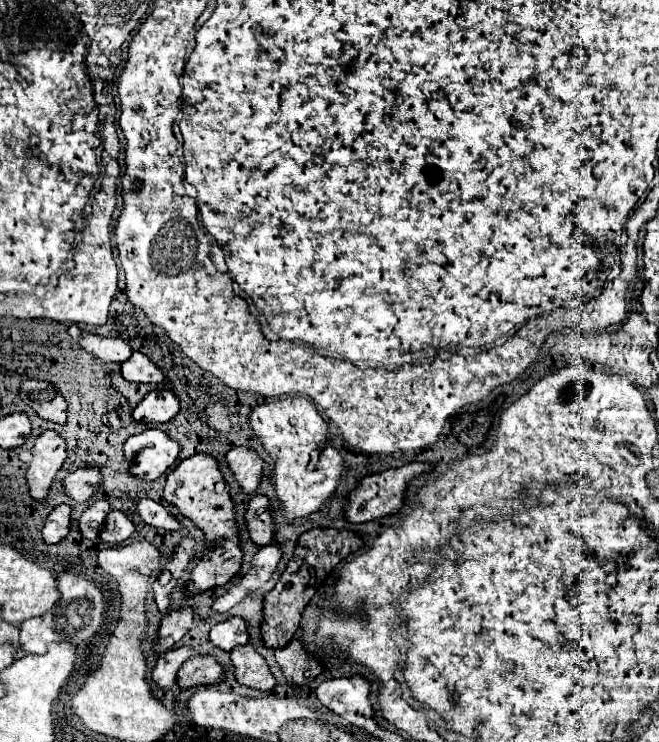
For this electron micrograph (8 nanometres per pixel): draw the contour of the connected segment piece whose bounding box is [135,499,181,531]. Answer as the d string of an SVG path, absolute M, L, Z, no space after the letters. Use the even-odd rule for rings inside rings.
M141 499L135 503L135 513L143 519L143 523L157 527L157 529L181 529L179 521L175 517L171 517L165 507L153 499Z

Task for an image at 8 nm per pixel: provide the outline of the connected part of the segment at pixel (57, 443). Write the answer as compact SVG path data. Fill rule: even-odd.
M49 429L35 439L31 453L33 453L33 459L27 467L25 481L29 487L29 495L35 501L43 501L47 497L53 477L57 475L57 471L61 469L67 457L67 447L65 447L65 441L55 431Z

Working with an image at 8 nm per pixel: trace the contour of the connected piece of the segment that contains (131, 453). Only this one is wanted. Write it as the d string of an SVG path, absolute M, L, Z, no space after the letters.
M147 429L133 435L123 445L125 461L129 463L129 475L143 481L155 481L165 473L169 465L175 463L179 455L179 445L159 429Z

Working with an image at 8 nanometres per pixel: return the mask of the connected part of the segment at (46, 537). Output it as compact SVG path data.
M59 505L49 513L49 517L41 529L41 537L43 537L43 541L47 541L47 545L59 543L63 537L67 537L69 513L71 513L71 509L67 505Z

